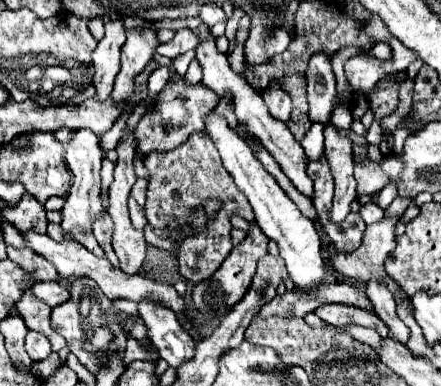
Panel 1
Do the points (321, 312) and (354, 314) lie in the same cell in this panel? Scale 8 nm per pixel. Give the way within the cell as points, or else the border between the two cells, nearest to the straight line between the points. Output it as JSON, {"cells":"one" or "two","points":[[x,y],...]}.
{"cells":"one","points":[[337,312]]}

